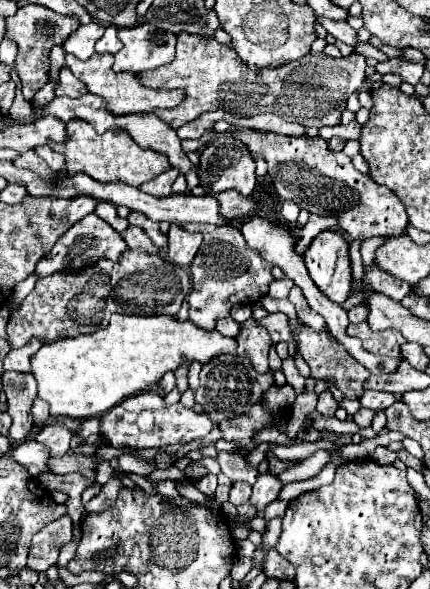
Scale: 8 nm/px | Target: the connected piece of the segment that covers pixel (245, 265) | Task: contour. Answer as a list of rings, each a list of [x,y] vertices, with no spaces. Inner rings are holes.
[[[185,223],[179,225],[185,231],[199,231],[203,235],[203,245],[199,247],[199,253],[195,255],[195,261],[191,263],[191,295],[189,301],[189,319],[197,323],[201,329],[213,331],[215,319],[227,317],[233,305],[253,305],[259,303],[273,281],[271,265],[261,259],[257,251],[251,251],[245,243],[245,237],[237,227],[215,227],[215,225],[197,225]]]

